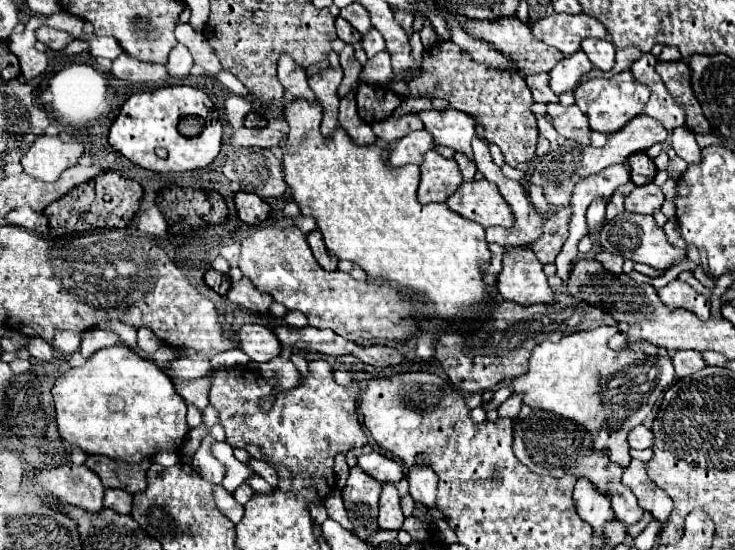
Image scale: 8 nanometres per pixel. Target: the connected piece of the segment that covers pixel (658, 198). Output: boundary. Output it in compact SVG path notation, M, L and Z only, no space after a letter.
M647 183L643 187L635 187L625 197L625 209L631 213L649 213L653 215L657 209L661 209L661 203L665 201L661 189L653 183Z

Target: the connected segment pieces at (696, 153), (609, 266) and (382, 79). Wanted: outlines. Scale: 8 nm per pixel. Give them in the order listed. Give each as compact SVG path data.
M677 127L671 137L671 145L675 153L685 159L687 163L699 163L701 161L701 147L695 141L695 133L687 127Z
M599 251L595 255L595 261L599 261L603 265L605 271L609 273L623 273L623 259L615 253L607 253L607 251Z
M381 51L379 55L371 57L363 71L359 73L359 79L365 83L377 83L377 85L385 85L389 83L393 71L391 71L391 57L387 51Z

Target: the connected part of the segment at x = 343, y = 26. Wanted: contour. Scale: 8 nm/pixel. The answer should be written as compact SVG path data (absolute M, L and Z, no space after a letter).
M341 17L335 19L335 29L337 29L337 37L343 39L345 43L359 43L361 41L361 35L347 21L343 21Z

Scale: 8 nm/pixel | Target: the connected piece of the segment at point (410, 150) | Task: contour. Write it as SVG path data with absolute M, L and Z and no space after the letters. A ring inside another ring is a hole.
M423 129L423 131L415 131L415 133L409 133L407 137L399 139L393 147L391 147L391 157L389 161L395 165L395 167L401 167L401 165L407 165L407 163L421 163L423 161L423 155L429 151L429 149L435 149L435 143L433 143L433 137Z

